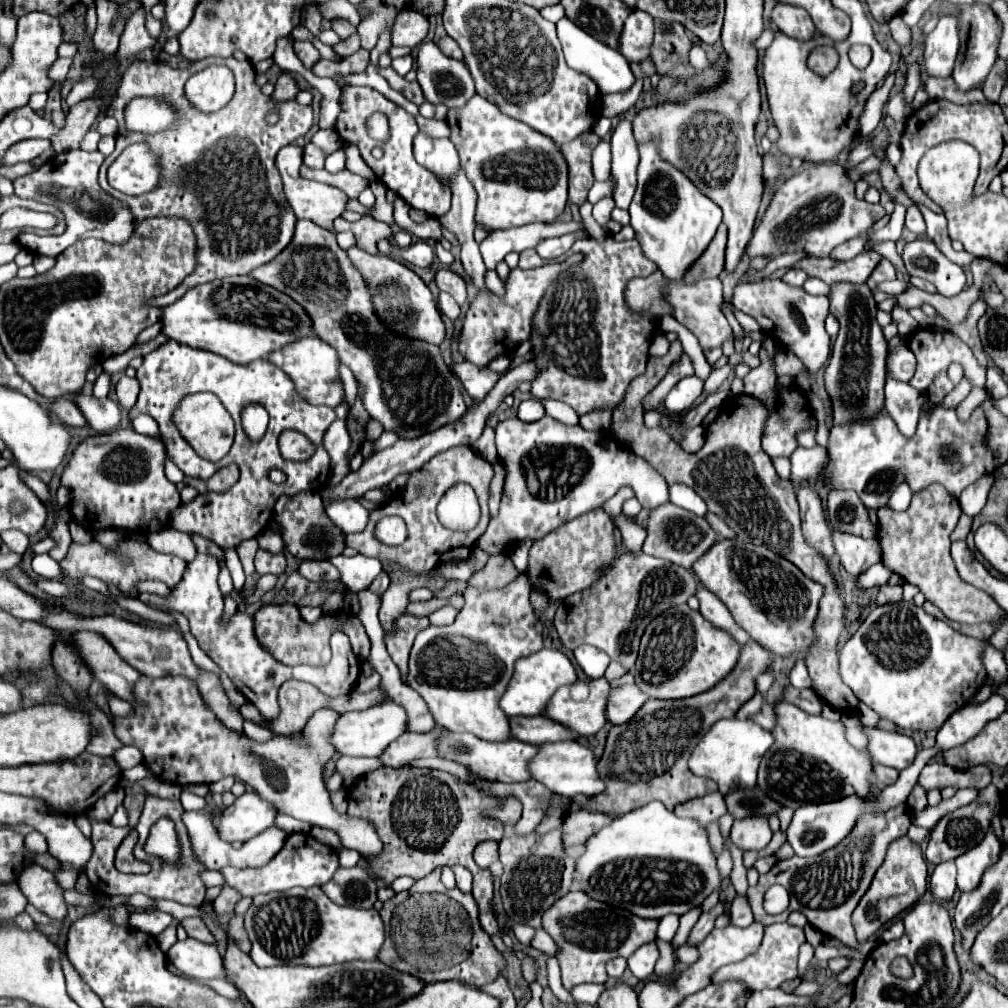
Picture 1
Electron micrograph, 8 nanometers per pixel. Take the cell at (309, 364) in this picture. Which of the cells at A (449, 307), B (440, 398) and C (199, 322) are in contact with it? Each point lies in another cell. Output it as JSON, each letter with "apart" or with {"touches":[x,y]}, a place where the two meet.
{"A":"apart","B":{"touches":[329,344]},"C":{"touches":[288,343]}}

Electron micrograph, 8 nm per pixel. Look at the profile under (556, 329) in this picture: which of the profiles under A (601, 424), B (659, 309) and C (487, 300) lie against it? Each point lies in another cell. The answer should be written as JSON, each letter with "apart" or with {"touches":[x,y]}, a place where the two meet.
{"A":{"touches":[595,409]},"B":{"touches":[626,302]},"C":{"touches":[542,297]}}

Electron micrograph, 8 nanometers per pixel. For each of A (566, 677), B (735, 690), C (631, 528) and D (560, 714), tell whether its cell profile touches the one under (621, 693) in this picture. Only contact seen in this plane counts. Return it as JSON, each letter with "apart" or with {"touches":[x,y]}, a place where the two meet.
{"A":"apart","B":{"touches":[632,716]},"C":"apart","D":{"touches":[605,705]}}

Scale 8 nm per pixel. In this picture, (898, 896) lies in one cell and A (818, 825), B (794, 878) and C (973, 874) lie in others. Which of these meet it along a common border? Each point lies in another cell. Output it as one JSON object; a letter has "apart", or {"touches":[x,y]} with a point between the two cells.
{"A":"apart","B":{"touches":[866,891]},"C":"apart"}

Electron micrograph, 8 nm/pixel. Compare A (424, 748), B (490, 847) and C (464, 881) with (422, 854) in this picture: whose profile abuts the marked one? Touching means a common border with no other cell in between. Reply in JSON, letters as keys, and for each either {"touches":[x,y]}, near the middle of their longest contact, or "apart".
{"A":{"touches":[395,767]},"B":{"touches":[475,847]},"C":{"touches":[468,871]}}

